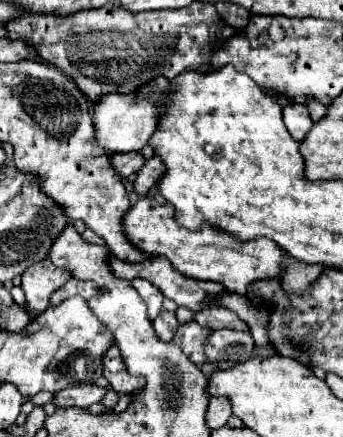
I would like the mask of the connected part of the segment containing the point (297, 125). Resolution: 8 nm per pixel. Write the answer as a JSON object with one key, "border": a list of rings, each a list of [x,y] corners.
{"border":[[[295,103],[283,107],[283,121],[285,121],[291,137],[297,141],[301,141],[305,137],[305,133],[313,127],[309,111],[303,105],[295,105]]]}

